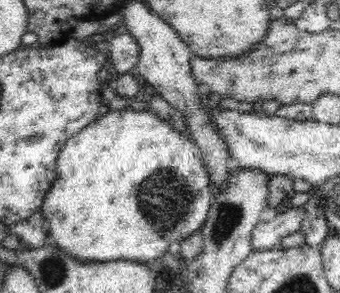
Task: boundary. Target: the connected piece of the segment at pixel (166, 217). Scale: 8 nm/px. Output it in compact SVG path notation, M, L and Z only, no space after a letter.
M153 109L108 110L106 114L82 128L63 145L56 164L56 180L45 196L41 210L45 216L45 227L48 229L48 243L57 246L66 254L73 255L82 261L109 262L114 260L135 260L135 262L149 262L162 257L168 252L169 246L177 241L183 241L197 231L200 231L207 221L208 211L214 204L213 183L205 169L199 147L185 137L165 120L159 119Z

